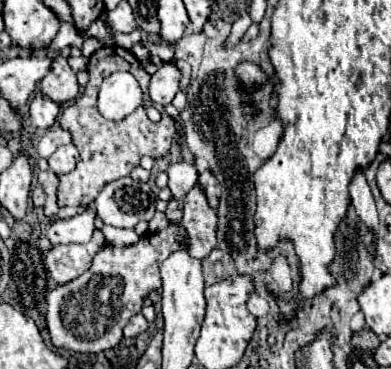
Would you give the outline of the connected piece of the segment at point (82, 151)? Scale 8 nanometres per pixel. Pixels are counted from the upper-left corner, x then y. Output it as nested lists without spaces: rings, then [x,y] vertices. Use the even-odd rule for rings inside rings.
[[[117,44],[103,46],[89,58],[87,70],[89,70],[89,76],[91,76],[89,84],[83,88],[81,96],[73,104],[65,106],[65,110],[59,118],[61,128],[71,134],[71,140],[79,150],[77,168],[59,178],[61,180],[59,182],[59,206],[89,206],[97,198],[97,194],[101,192],[101,188],[105,184],[109,184],[117,178],[129,176],[129,172],[135,166],[139,166],[141,156],[151,156],[153,160],[165,158],[169,154],[169,146],[171,146],[171,142],[177,134],[173,118],[161,106],[157,106],[157,110],[163,116],[161,122],[153,124],[147,118],[145,108],[153,104],[153,100],[149,98],[149,92],[147,92],[149,74],[143,70],[141,62],[137,62],[137,58],[133,58],[133,52],[129,52],[129,50],[125,50]],[[115,70],[127,70],[137,78],[137,82],[143,90],[143,104],[137,108],[137,112],[129,114],[127,118],[117,120],[117,122],[109,122],[97,110],[97,92],[99,92],[103,78],[113,74]]]

